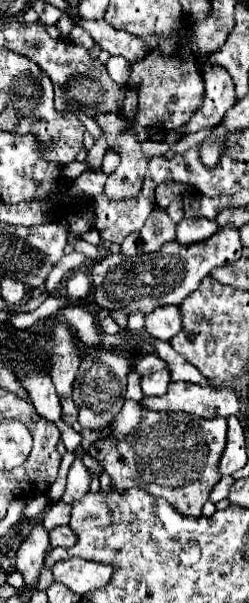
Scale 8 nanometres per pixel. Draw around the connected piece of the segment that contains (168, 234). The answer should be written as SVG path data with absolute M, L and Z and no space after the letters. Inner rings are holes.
M155 207L143 229L127 235L127 239L121 243L121 253L129 257L155 253L169 241L175 241L175 223L167 217L165 211Z

